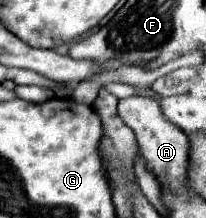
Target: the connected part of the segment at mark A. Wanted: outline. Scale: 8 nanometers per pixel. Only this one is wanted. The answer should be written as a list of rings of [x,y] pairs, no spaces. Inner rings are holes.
[[[133,95],[133,97],[121,99],[119,117],[123,119],[123,123],[127,127],[133,129],[141,155],[145,157],[147,169],[151,169],[157,177],[167,179],[171,183],[171,187],[185,189],[183,179],[185,179],[185,171],[189,165],[189,137],[179,127],[175,127],[171,121],[167,121],[167,117],[161,111],[159,101],[149,95]],[[161,173],[165,173],[165,175],[161,175]]]

